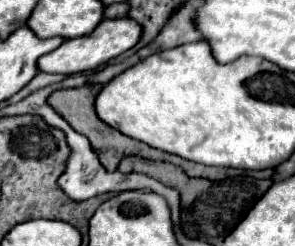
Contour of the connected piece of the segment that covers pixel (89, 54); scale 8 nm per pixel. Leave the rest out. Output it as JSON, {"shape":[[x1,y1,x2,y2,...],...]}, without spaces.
{"shape":[[102,19,100,25,84,37,76,37,76,39,66,39,64,45,60,45,56,51,40,57,38,69,44,73,64,73,64,75,72,75,72,73,84,73,84,71,94,71,96,67,108,63,110,59,122,55,124,51,132,49,142,37,142,27,134,21,134,19]]}

